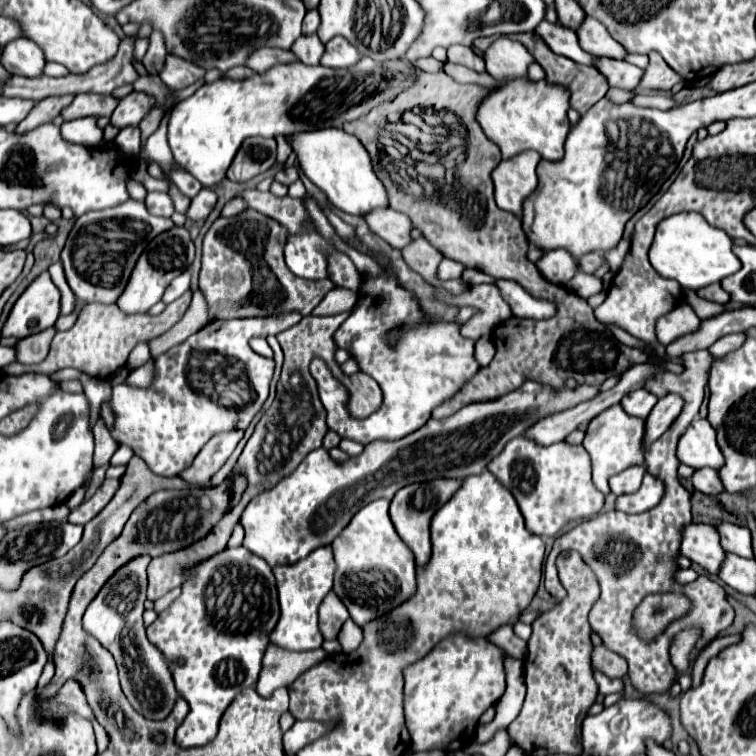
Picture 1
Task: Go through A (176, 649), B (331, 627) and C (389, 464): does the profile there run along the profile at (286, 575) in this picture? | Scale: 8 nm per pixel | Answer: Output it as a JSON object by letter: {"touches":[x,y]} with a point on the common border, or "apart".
{"A":{"touches":[278,604]},"B":{"touches":[318,616]},"C":{"touches":[303,558]}}

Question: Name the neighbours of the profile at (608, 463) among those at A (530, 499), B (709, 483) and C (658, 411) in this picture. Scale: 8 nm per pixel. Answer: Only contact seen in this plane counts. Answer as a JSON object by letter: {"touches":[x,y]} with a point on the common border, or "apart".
{"A":{"touches":[591,471]},"B":"apart","C":{"touches":[644,434]}}

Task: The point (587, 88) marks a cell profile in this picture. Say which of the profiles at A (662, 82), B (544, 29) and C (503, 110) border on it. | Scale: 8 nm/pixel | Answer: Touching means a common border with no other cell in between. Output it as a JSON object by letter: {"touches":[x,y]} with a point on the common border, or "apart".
{"A":"apart","B":{"touches":[561,54]},"C":{"touches":[563,87]}}

